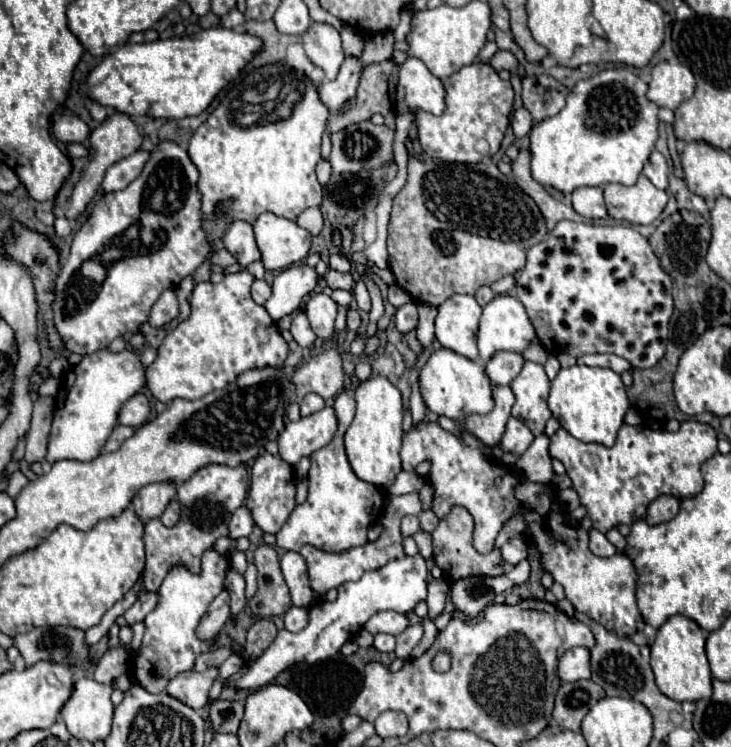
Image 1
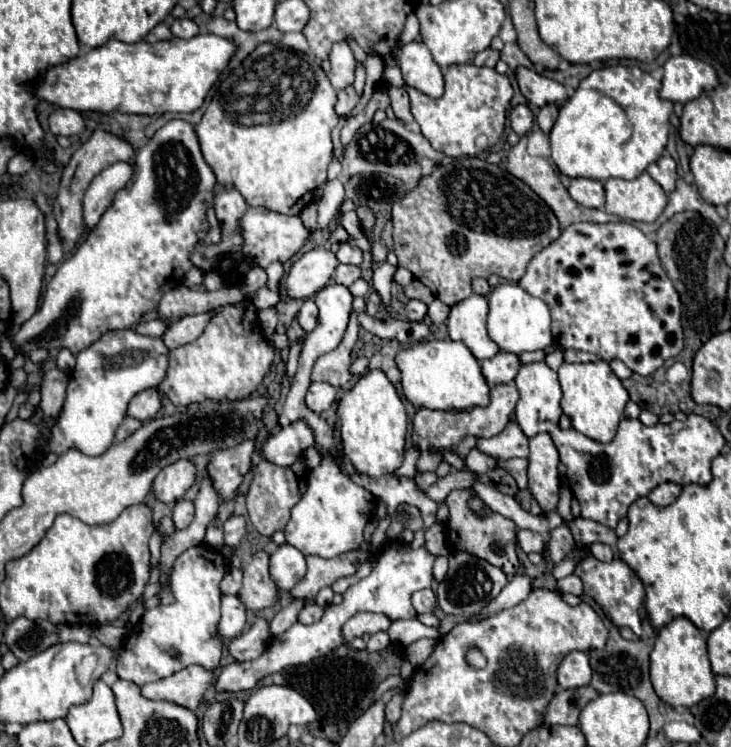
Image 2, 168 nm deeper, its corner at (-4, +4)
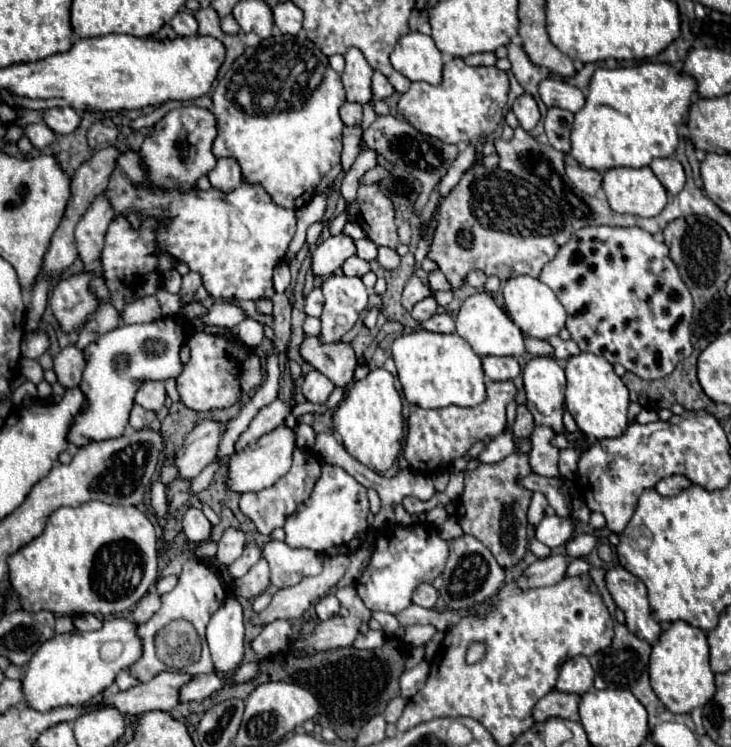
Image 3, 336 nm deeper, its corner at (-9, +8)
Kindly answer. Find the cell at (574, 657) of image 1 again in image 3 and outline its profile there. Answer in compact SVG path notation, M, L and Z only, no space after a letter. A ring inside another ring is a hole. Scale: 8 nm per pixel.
M578 655L578 657L568 659L562 665L560 677L556 683L556 691L584 695L592 687L592 681L594 681L594 671L592 671L588 659Z

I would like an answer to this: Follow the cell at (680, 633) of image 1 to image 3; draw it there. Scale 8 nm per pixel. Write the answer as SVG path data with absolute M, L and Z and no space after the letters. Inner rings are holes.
M674 621L664 627L662 639L652 647L650 663L650 685L664 707L672 713L690 713L696 707L704 707L714 697L714 673L708 663L708 641L706 633L684 621Z

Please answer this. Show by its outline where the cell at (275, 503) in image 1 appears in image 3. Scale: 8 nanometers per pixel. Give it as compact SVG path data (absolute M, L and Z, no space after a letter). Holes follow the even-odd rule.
M296 447L292 469L288 471L288 475L284 475L278 483L274 483L268 489L242 495L240 497L240 511L256 525L256 529L262 535L270 535L276 527L284 527L286 517L290 517L298 509L298 505L308 501L308 497L310 497L310 493L318 481L318 475L320 475L320 461L314 457L314 453Z

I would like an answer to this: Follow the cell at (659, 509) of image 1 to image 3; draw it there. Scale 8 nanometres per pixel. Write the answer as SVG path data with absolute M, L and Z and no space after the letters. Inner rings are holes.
M672 475L672 477L662 479L662 481L656 485L656 491L658 491L660 495L670 497L670 495L678 495L682 489L686 489L686 487L690 487L690 485L692 485L690 479L686 479L684 475Z

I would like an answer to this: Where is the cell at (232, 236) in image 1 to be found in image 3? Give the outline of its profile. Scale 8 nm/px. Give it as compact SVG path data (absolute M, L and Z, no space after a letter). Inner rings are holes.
M218 157L216 167L208 173L212 187L220 191L230 191L236 189L242 183L242 171L232 157Z

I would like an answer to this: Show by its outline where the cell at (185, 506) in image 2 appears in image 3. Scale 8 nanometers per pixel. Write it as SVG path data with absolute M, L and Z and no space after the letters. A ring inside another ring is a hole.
M190 507L184 513L182 519L182 527L184 527L184 535L190 543L198 543L198 541L208 541L212 535L212 523L206 519L206 515L200 509Z

